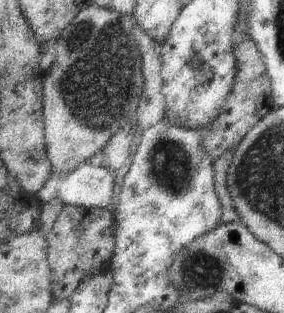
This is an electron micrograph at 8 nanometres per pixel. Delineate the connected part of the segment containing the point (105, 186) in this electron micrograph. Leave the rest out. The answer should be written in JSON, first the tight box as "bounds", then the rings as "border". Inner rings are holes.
{"bounds":[36,161,118,213],"border":[[[90,161],[83,162],[67,174],[59,174],[59,172],[54,171],[51,178],[49,178],[49,182],[39,190],[36,198],[42,204],[47,204],[47,202],[51,202],[56,198],[60,199],[64,205],[86,207],[93,210],[99,208],[104,212],[116,213],[118,204],[115,200],[116,197],[113,196],[115,179],[115,173],[111,172],[107,167],[103,165],[97,166]]]}

